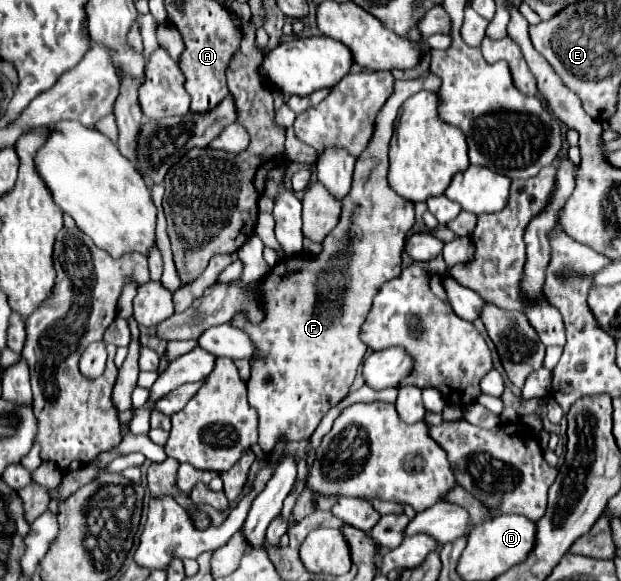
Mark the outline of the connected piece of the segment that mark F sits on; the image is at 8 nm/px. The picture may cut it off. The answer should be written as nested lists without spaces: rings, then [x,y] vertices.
[[[428,72],[426,76],[420,76],[420,78],[416,78],[416,80],[396,80],[396,82],[394,82],[394,94],[386,100],[386,104],[382,106],[380,114],[376,116],[376,130],[374,130],[374,136],[372,136],[368,148],[366,148],[366,150],[358,156],[358,160],[356,160],[354,178],[352,178],[352,190],[350,190],[348,198],[344,198],[344,202],[342,202],[340,222],[338,222],[336,228],[324,238],[324,242],[322,242],[322,252],[320,252],[320,254],[314,254],[314,256],[298,254],[296,258],[284,258],[282,264],[276,264],[276,266],[264,276],[264,280],[260,280],[260,284],[256,286],[256,302],[260,302],[260,306],[264,306],[264,322],[260,322],[258,326],[252,326],[252,324],[248,322],[248,314],[240,314],[240,318],[232,318],[232,322],[228,322],[230,326],[236,326],[238,330],[244,330],[244,332],[250,336],[250,340],[252,340],[252,344],[254,344],[254,348],[256,348],[256,356],[250,360],[248,402],[256,408],[256,412],[258,412],[258,416],[260,416],[260,440],[258,440],[258,442],[260,442],[260,446],[262,446],[264,452],[270,452],[270,450],[276,446],[276,442],[280,442],[280,438],[288,438],[290,444],[292,444],[292,442],[300,442],[300,440],[308,440],[308,438],[312,436],[312,432],[316,430],[316,426],[320,424],[320,420],[328,414],[328,410],[334,408],[340,400],[346,398],[346,394],[348,394],[348,390],[350,390],[350,386],[352,386],[352,382],[354,382],[354,378],[356,378],[358,366],[360,366],[360,362],[362,362],[362,358],[364,358],[364,354],[366,354],[366,348],[368,348],[368,346],[360,340],[360,326],[364,324],[364,320],[366,320],[366,316],[368,316],[368,312],[370,312],[372,300],[374,300],[374,296],[378,294],[380,286],[382,286],[384,282],[388,282],[388,280],[392,280],[392,278],[396,278],[396,276],[400,274],[404,240],[406,240],[406,236],[408,236],[408,230],[410,230],[412,224],[414,224],[414,202],[400,198],[400,196],[388,186],[388,180],[386,180],[386,174],[388,174],[388,142],[390,142],[390,138],[392,138],[394,120],[396,120],[396,116],[398,116],[398,110],[400,110],[402,102],[404,102],[406,98],[414,96],[416,92],[424,90],[424,88],[426,88],[426,90],[432,90],[432,88],[428,88],[430,82],[436,82],[436,76],[434,76],[432,72]]]

